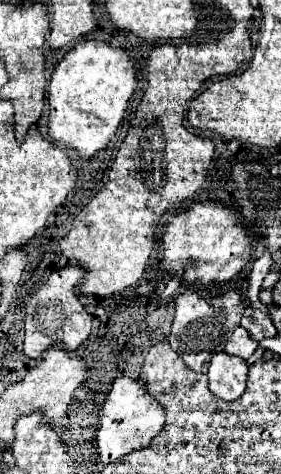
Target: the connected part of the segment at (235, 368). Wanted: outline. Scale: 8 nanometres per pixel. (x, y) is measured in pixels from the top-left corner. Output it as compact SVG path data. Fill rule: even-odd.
M216 353L208 367L210 391L224 401L234 401L246 389L246 375L246 361L232 357L228 353Z

